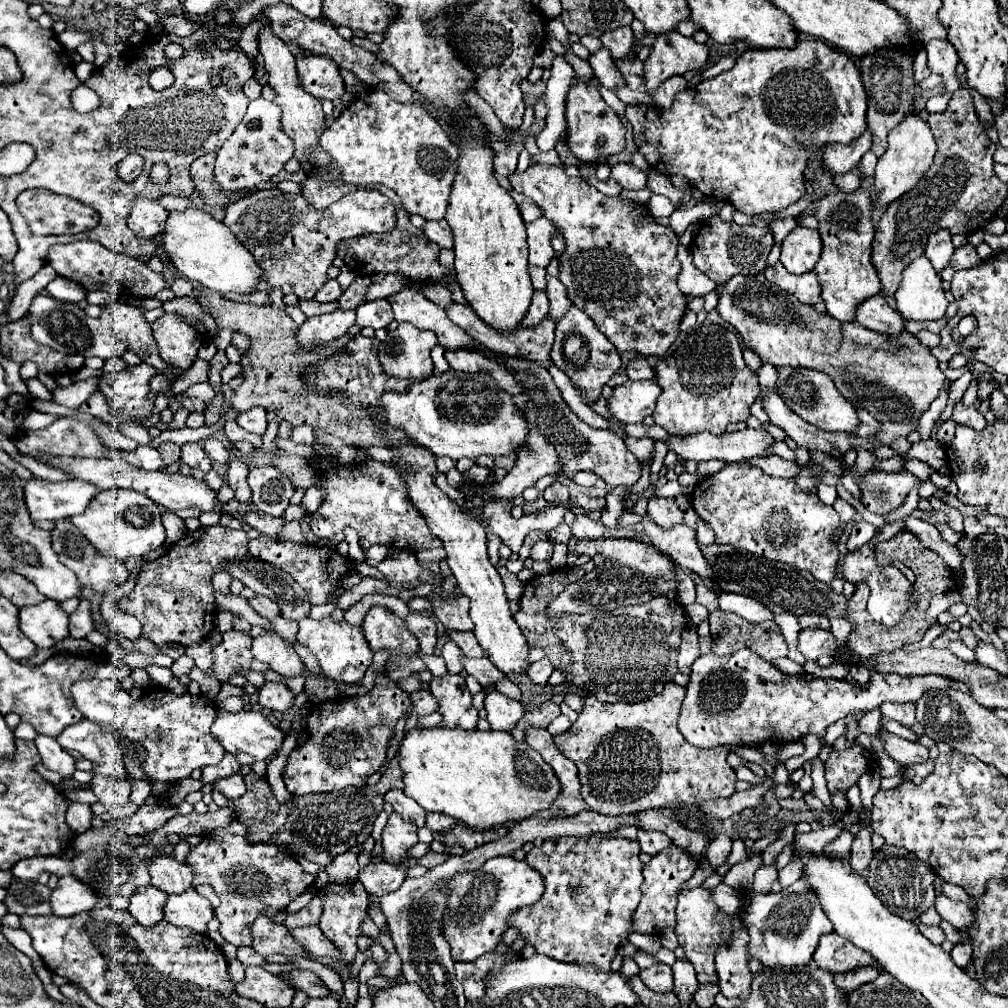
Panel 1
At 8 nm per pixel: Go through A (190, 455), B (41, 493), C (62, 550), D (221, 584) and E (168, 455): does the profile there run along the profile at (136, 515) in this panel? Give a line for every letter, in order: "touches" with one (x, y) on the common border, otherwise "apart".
A: apart
B: touches (86, 507)
C: touches (91, 543)
D: apart
E: apart

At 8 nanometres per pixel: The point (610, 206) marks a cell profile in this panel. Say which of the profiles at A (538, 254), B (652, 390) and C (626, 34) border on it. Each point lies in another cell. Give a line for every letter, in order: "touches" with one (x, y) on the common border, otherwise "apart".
A: touches (551, 222)
B: apart
C: apart

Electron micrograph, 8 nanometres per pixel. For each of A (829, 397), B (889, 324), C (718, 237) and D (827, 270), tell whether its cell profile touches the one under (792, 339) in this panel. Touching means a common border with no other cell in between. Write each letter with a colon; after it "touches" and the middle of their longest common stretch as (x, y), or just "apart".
A: touches (828, 376)
B: touches (877, 331)
C: touches (743, 275)
D: touches (839, 319)

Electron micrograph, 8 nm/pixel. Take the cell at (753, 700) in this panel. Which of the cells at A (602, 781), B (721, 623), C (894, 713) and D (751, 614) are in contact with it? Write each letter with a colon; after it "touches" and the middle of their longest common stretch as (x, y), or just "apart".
A: touches (683, 735)
B: touches (740, 649)
C: touches (897, 702)
D: apart

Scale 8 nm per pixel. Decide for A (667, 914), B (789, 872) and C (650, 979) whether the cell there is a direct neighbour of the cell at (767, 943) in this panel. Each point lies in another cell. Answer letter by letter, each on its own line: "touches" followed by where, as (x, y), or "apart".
A: apart
B: touches (792, 883)
C: apart

